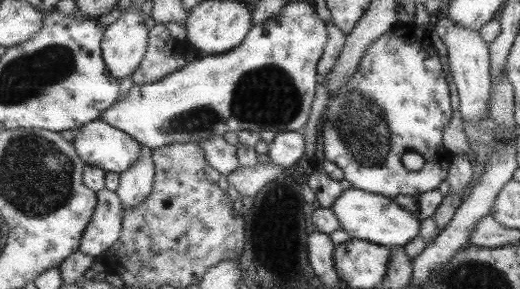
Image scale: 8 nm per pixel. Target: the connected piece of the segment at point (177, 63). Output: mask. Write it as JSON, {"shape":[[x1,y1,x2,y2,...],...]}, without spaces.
{"shape":[[165,23,155,24,150,32,150,48,141,66,132,74,134,84,145,86,153,82,162,81,163,78,187,66,185,50,186,41,177,40,173,32]]}

